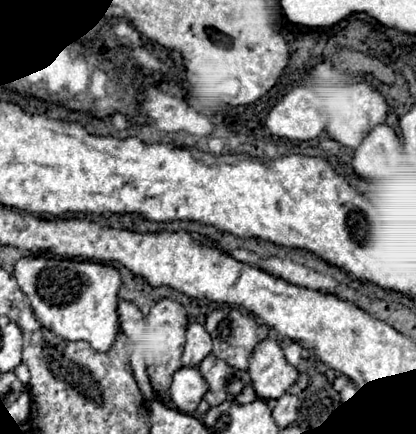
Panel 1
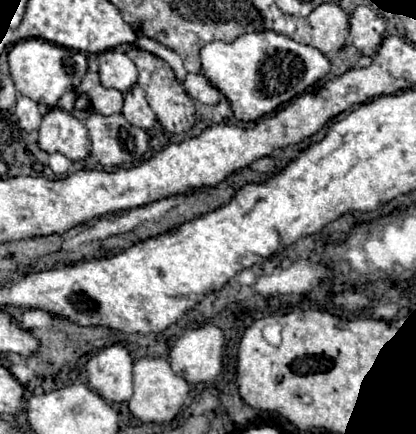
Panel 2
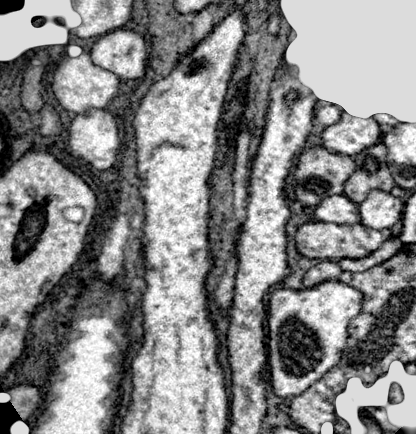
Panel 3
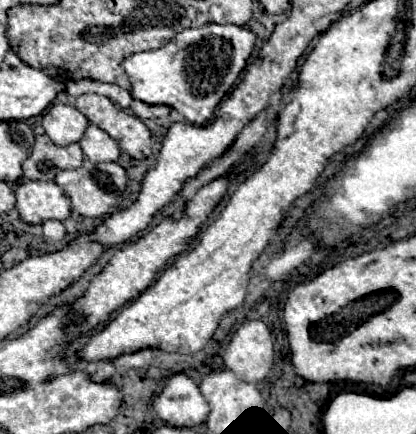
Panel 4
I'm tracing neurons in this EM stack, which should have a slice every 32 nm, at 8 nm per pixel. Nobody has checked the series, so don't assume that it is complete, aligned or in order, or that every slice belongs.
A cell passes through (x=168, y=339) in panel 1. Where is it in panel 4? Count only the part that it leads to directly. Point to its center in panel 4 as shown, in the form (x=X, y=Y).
(x=133, y=136)

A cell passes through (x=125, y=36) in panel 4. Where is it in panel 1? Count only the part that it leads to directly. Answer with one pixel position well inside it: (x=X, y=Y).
(x=87, y=411)

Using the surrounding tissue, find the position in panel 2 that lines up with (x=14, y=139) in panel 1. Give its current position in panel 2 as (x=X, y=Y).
(x=408, y=157)

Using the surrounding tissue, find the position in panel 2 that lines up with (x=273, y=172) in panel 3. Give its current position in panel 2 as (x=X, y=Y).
(x=136, y=184)

